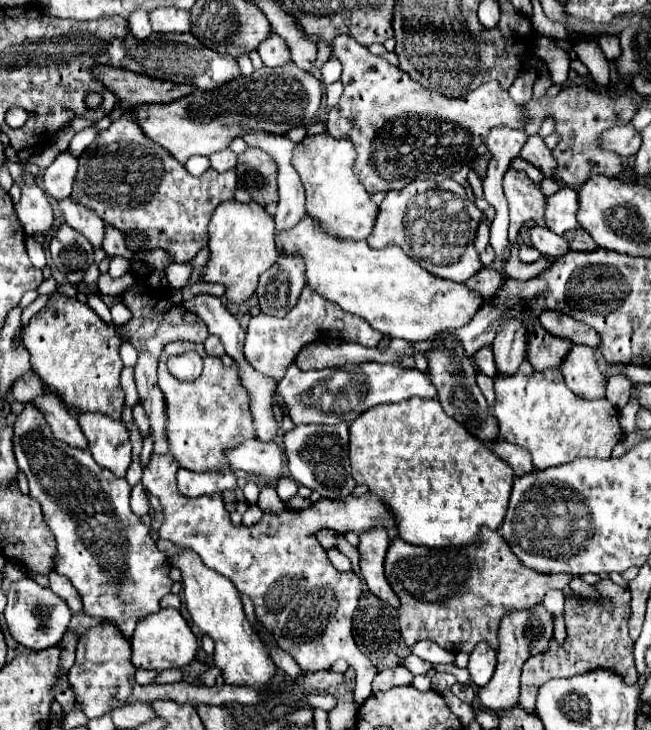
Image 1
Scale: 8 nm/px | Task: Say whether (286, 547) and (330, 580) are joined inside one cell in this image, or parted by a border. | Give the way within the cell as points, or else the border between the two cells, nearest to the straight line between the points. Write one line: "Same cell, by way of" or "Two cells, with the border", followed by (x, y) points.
Same cell, by way of (293, 542), (328, 573)

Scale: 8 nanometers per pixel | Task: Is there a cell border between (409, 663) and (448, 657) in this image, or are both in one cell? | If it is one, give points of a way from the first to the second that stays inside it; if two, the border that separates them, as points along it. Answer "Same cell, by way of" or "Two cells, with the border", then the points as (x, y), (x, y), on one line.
Two cells, with the border (408, 652), (416, 655), (419, 659), (423, 659), (423, 661), (428, 661), (433, 665), (433, 668)

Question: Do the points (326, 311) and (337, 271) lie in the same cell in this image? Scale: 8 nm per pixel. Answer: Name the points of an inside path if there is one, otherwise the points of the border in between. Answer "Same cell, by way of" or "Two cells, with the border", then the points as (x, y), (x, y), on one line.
Two cells, with the border (306, 286), (322, 294), (329, 301), (335, 302), (343, 311), (362, 317), (365, 321), (369, 322), (373, 329), (380, 331), (384, 336)

